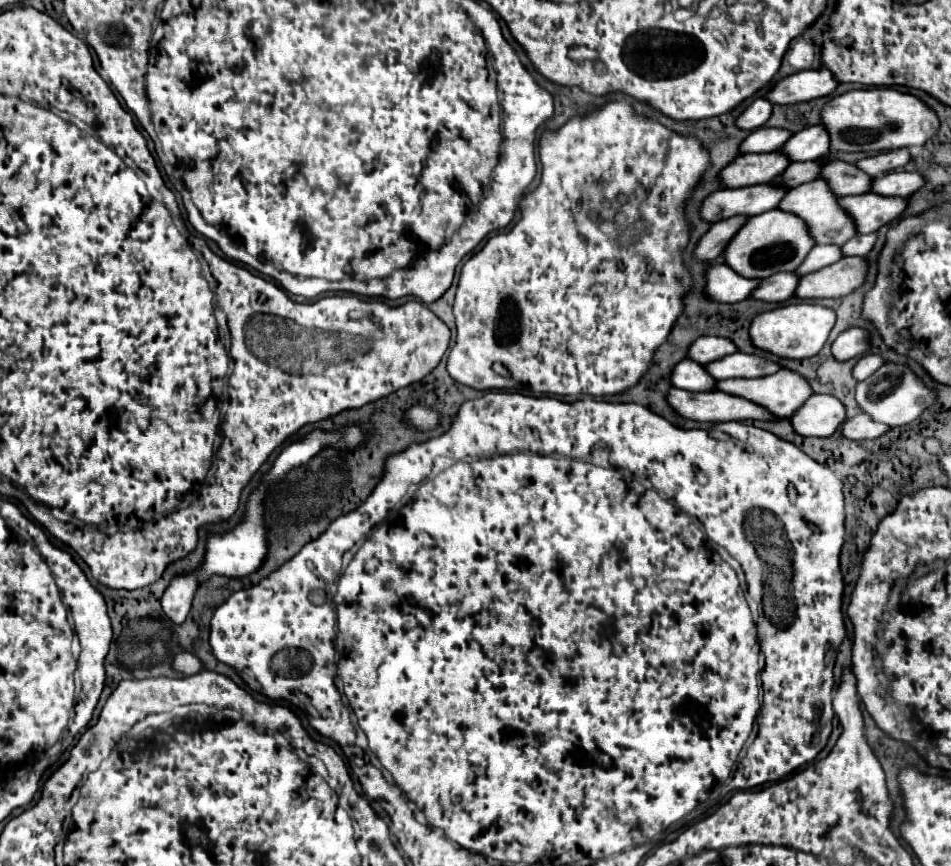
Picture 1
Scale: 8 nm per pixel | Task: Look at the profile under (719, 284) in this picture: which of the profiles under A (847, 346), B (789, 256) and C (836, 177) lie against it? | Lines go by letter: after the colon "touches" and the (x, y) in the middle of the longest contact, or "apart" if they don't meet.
A: apart
B: touches (740, 274)
C: apart

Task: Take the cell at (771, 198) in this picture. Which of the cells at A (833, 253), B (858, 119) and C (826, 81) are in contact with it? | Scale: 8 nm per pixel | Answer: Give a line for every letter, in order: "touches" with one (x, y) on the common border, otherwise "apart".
A: apart
B: apart
C: apart

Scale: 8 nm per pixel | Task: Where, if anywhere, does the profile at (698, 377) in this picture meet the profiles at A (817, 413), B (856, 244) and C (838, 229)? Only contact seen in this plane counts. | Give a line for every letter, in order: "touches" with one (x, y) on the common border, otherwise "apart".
A: apart
B: apart
C: apart

